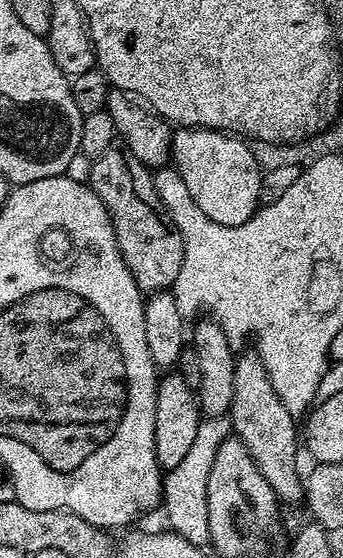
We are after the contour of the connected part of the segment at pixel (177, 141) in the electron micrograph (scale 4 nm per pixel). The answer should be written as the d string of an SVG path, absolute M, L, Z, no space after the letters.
M180 127L171 138L171 160L179 171L181 182L185 182L185 190L189 190L189 198L197 202L197 207L201 214L205 214L205 218L226 228L236 228L249 222L249 218L260 207L265 191L265 173L246 140L240 140L239 137L225 132L214 132L212 128Z

